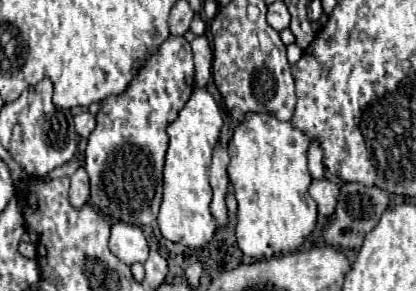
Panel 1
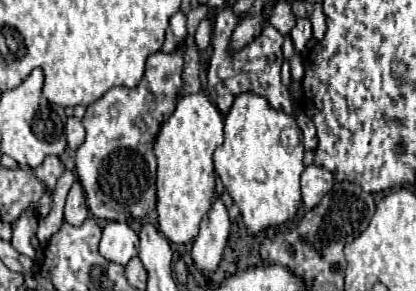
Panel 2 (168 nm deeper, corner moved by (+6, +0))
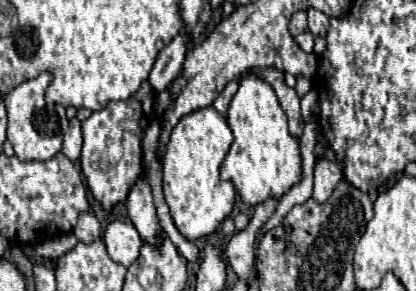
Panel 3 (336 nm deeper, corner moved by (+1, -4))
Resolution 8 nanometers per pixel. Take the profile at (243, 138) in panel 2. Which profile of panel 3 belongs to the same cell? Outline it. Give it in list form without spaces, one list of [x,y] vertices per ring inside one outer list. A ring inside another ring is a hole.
[[[248,71],[240,77],[226,121],[234,133],[234,143],[220,167],[220,177],[234,183],[244,205],[250,207],[266,201],[268,197],[282,197],[290,191],[290,187],[300,183],[300,143],[288,133],[286,113],[282,111],[274,89],[258,75],[258,71]]]

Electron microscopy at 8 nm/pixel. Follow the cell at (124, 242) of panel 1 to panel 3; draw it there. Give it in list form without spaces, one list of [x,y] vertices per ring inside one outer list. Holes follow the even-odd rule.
[[[112,221],[104,231],[104,245],[112,261],[130,267],[140,253],[142,239],[130,221]]]

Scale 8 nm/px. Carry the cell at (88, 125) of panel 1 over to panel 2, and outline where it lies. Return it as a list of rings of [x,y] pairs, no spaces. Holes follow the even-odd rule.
[[[69,117],[67,119],[65,133],[67,133],[67,145],[71,149],[77,149],[85,141],[85,127],[81,125],[81,121],[77,117]]]

